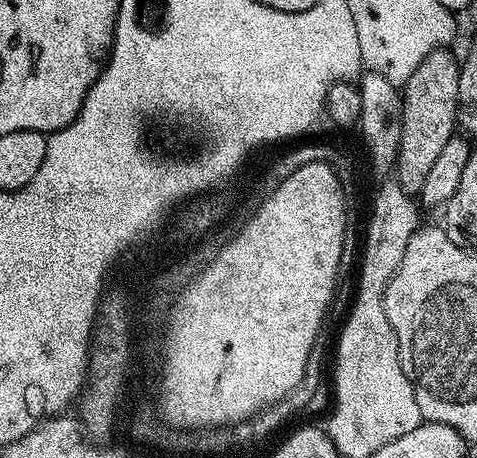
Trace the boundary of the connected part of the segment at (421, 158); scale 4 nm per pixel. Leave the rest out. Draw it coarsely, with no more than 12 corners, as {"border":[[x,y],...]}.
{"border":[[428,53],[402,91],[396,178],[421,192],[456,134],[460,63]]}

